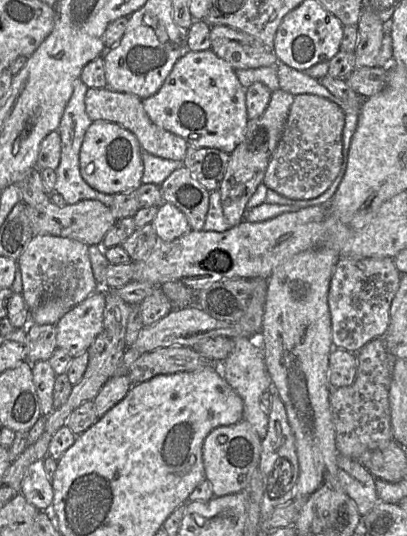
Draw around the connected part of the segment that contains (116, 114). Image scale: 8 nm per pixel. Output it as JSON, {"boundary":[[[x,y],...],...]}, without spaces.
{"boundary":[[[88,88],[85,94],[85,109],[88,117],[95,121],[116,123],[129,130],[137,138],[141,150],[156,157],[182,162],[185,158],[188,144],[186,141],[169,131],[155,125],[146,114],[142,99],[129,94],[105,88]]]}

